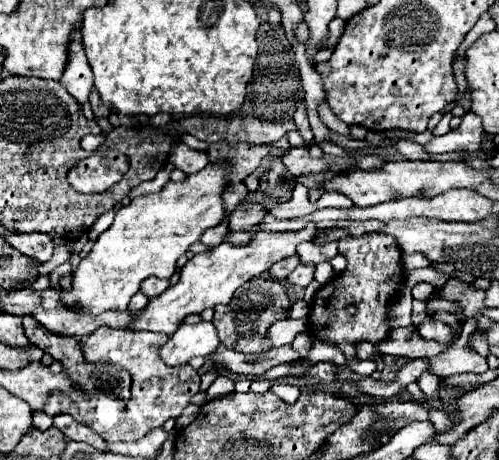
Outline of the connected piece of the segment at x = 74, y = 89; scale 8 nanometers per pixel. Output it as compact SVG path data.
M80 34L72 36L72 42L70 42L70 64L64 70L64 74L60 78L60 84L78 100L80 106L84 106L88 102L90 90L94 86L94 80L92 80L90 64L86 62L86 54L82 50Z

